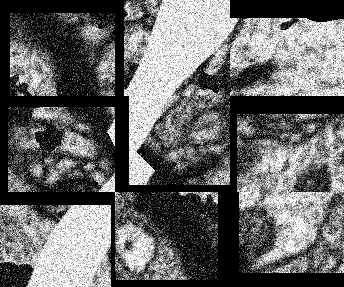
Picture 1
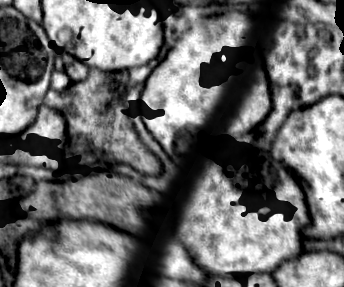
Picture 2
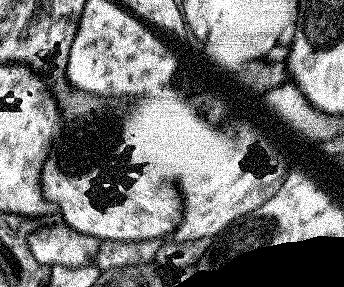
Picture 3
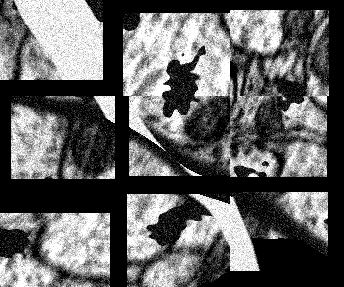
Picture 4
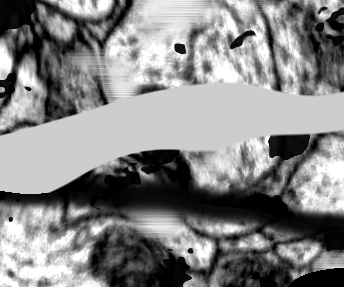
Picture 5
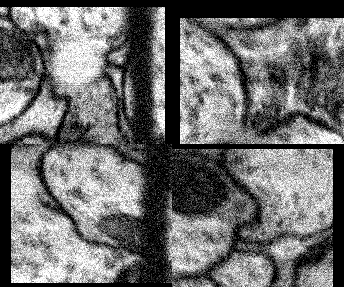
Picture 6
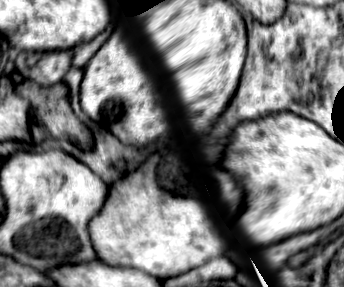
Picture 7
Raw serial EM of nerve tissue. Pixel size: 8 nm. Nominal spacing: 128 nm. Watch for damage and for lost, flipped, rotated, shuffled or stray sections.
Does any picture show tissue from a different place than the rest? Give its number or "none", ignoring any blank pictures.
1

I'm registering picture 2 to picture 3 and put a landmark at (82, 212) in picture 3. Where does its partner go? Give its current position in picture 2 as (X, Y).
(259, 230)

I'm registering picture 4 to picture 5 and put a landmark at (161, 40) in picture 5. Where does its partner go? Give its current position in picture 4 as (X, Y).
(202, 68)

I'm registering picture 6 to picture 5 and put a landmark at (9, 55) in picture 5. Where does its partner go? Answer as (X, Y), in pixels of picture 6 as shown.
(19, 97)

